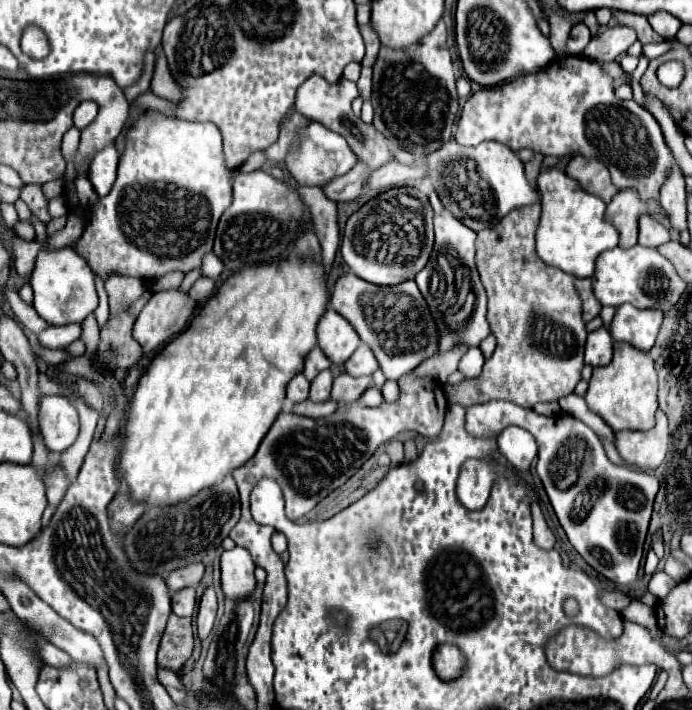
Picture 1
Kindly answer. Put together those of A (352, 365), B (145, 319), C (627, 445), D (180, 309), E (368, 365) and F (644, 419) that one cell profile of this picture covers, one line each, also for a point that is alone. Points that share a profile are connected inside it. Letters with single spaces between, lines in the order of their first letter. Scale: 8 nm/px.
A E
B D
C
F

